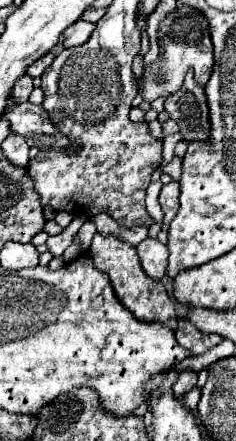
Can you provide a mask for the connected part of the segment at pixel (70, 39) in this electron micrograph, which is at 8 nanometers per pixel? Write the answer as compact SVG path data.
M78 20L76 24L72 24L72 28L66 28L66 32L64 32L64 48L84 44L92 32L94 32L94 24Z

